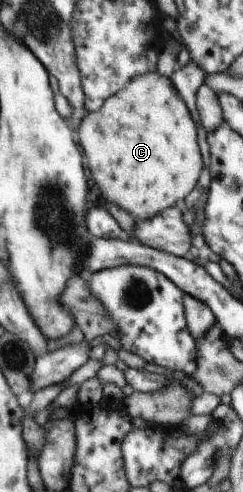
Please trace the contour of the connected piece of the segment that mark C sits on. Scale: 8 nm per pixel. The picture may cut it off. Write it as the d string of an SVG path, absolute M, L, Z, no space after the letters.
M157 71L136 76L120 93L109 97L101 110L90 111L81 123L78 136L87 166L93 170L103 196L129 212L134 220L156 217L179 200L185 200L203 172L197 124L174 82Z

